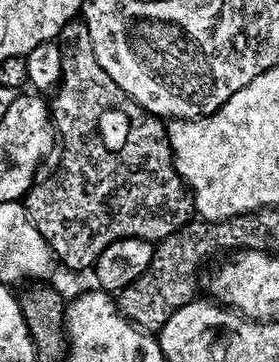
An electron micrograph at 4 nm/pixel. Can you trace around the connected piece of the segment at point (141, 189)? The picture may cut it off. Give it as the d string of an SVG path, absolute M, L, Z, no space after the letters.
M81 18L69 20L64 26L64 30L58 35L56 43L60 50L62 80L53 93L53 96L55 96L54 100L52 99L52 119L57 135L60 137L60 152L62 148L62 177L59 180L52 181L51 184L35 183L34 187L24 197L24 207L26 217L32 222L32 226L36 226L36 230L40 230L40 234L46 240L46 245L50 247L51 253L56 257L59 265L63 264L66 268L86 268L86 270L90 270L93 269L96 258L102 253L104 246L108 246L112 242L133 236L151 242L168 238L168 234L172 234L180 227L179 221L186 218L181 218L181 216L191 215L192 204L188 199L187 186L174 168L174 151L170 148L167 125L159 117L152 116L146 109L141 108L131 96L124 94L124 90L120 90L120 86L116 86L116 82L112 82L112 78L108 78L104 66L100 66L100 62L96 62L96 54L92 50L92 34L88 34L88 26L85 20Z

